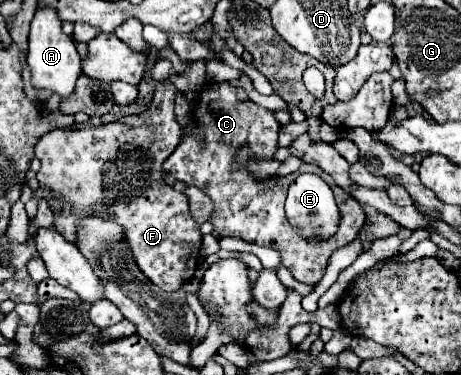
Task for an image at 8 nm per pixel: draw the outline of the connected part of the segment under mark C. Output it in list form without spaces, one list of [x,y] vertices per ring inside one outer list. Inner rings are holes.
[[[224,81],[224,83],[212,83],[208,89],[202,91],[200,109],[194,115],[196,115],[196,135],[184,133],[182,143],[162,163],[164,183],[182,181],[186,185],[204,191],[214,201],[214,215],[210,223],[214,225],[214,231],[220,237],[242,237],[248,243],[276,249],[280,253],[282,263],[290,269],[294,279],[314,287],[322,279],[330,255],[358,237],[366,219],[362,213],[362,205],[356,199],[352,199],[346,191],[340,191],[340,187],[336,187],[334,179],[328,173],[322,173],[320,177],[334,191],[336,203],[342,213],[342,221],[338,233],[330,241],[304,241],[296,233],[296,229],[290,227],[284,215],[288,185],[296,179],[294,173],[288,177],[274,175],[270,179],[258,181],[250,175],[248,163],[238,171],[230,169],[236,151],[240,147],[252,149],[252,159],[268,159],[268,161],[272,159],[272,155],[276,153],[276,141],[280,131],[280,123],[276,121],[274,113],[252,101],[248,103],[238,101],[236,89],[228,81]],[[200,137],[204,137],[204,141],[200,141]]]

